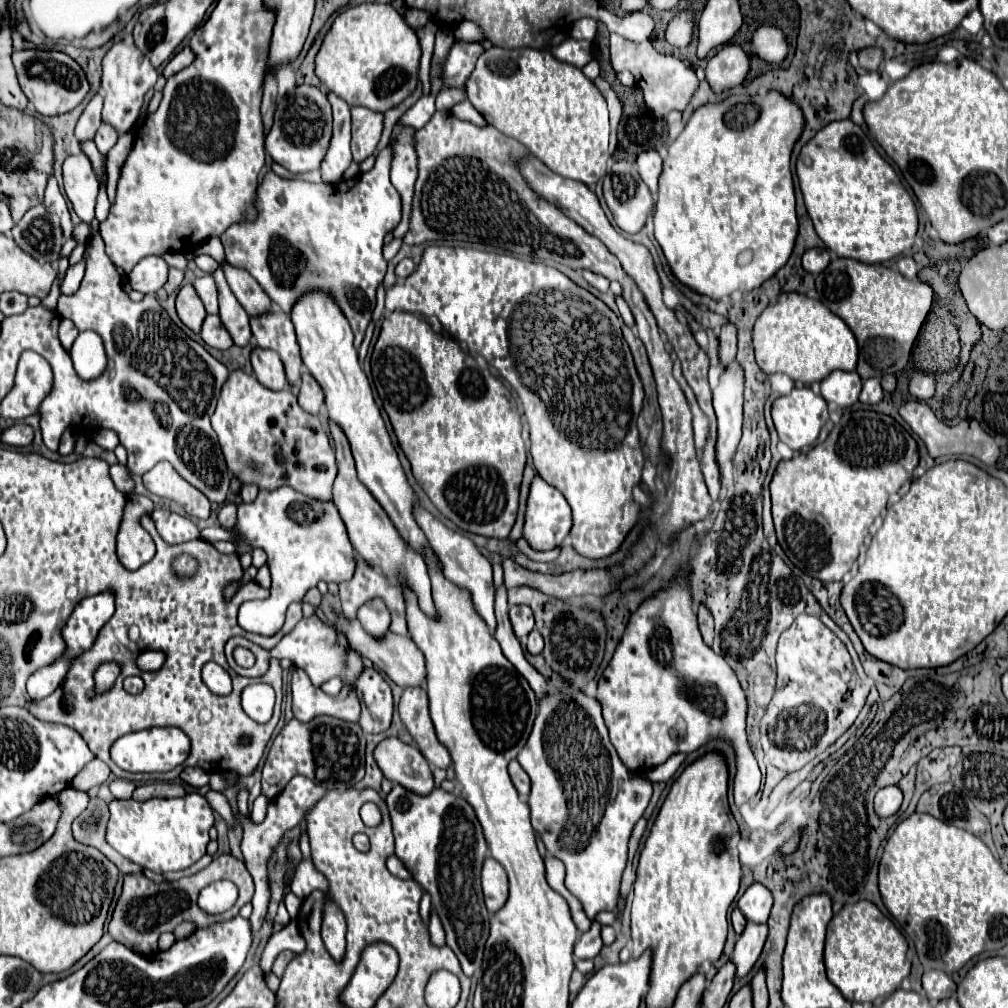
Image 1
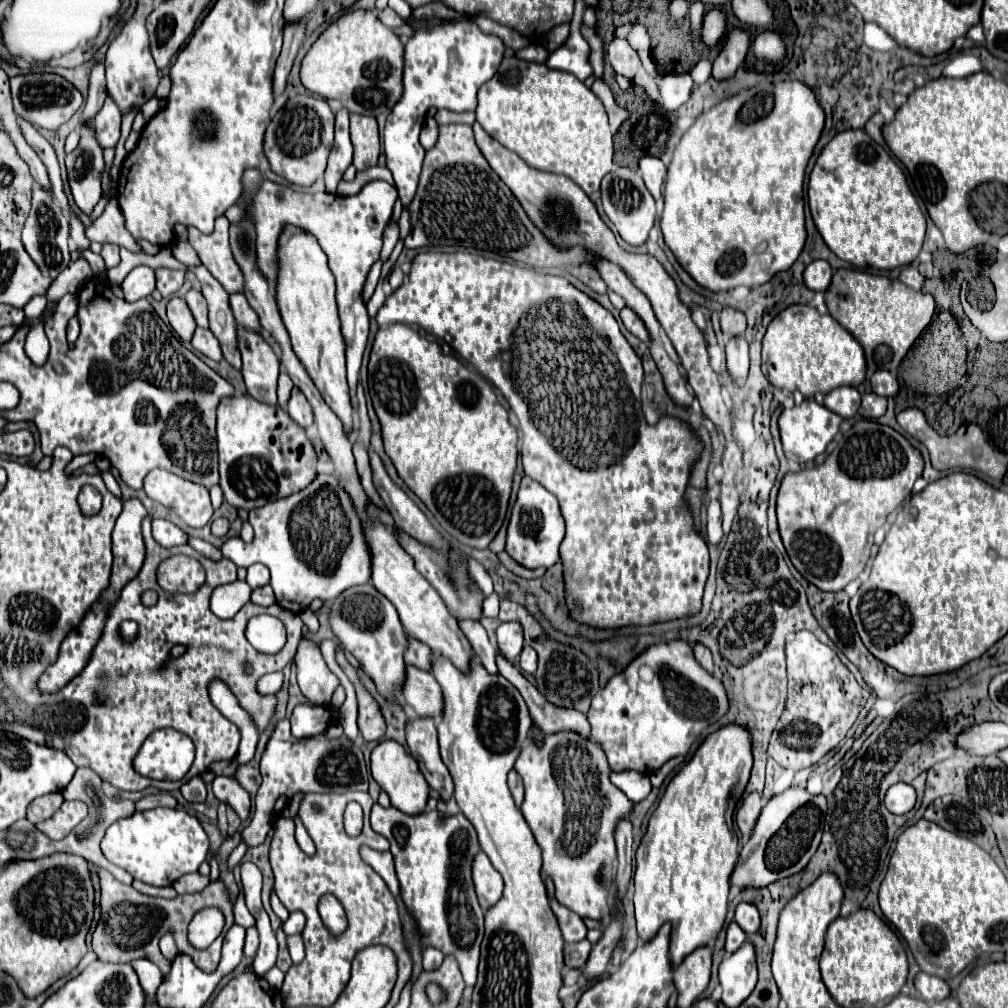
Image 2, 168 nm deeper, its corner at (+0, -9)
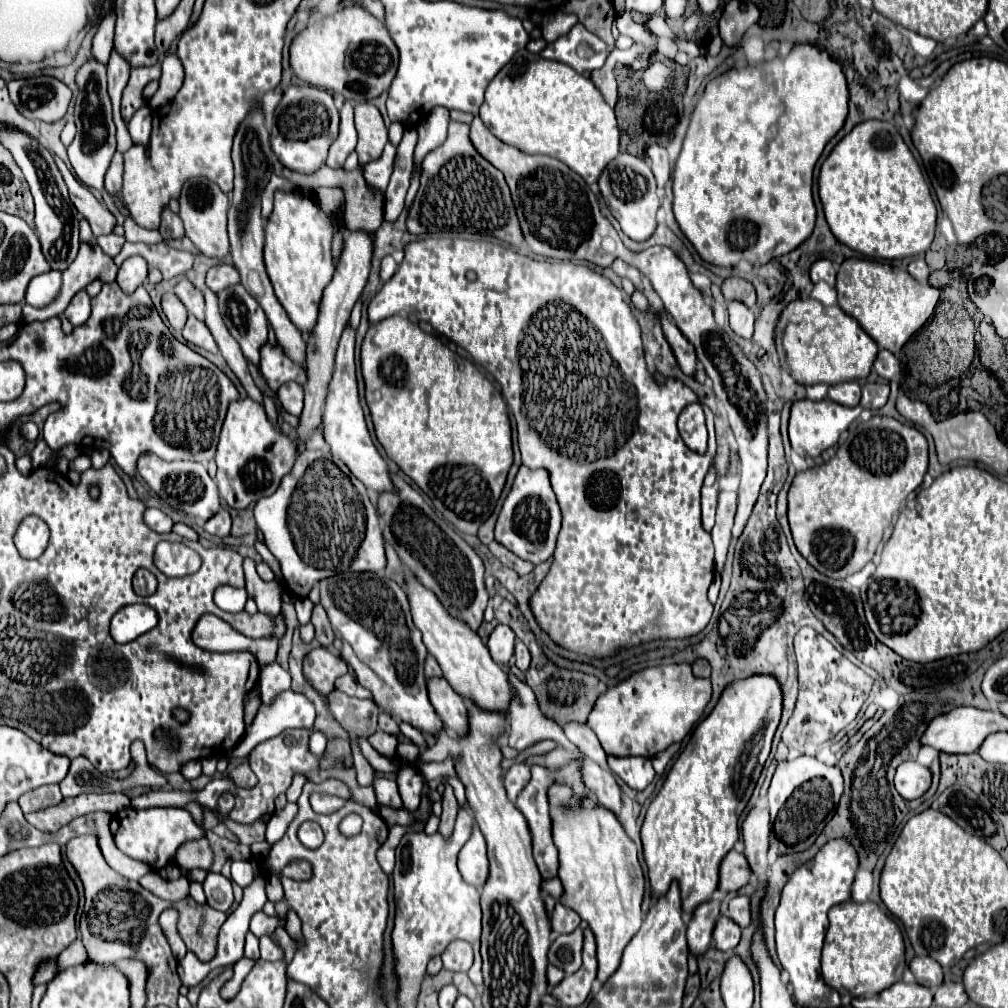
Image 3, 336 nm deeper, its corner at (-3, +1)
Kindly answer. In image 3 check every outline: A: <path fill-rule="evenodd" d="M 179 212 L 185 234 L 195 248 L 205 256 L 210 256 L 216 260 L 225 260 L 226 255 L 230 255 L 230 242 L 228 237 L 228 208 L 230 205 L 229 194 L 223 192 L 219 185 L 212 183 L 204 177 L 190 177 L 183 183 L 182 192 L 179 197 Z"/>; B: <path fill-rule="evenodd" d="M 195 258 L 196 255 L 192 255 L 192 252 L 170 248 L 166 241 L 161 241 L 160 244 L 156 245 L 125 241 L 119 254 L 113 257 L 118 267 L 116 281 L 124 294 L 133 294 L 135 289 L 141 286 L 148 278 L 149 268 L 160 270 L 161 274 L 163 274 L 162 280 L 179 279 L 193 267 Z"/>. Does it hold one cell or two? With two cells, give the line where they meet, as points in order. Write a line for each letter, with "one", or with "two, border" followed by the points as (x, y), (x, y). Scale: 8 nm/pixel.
A: one
B: two, border (117, 266), (128, 256), (138, 254), (146, 261), (149, 267)

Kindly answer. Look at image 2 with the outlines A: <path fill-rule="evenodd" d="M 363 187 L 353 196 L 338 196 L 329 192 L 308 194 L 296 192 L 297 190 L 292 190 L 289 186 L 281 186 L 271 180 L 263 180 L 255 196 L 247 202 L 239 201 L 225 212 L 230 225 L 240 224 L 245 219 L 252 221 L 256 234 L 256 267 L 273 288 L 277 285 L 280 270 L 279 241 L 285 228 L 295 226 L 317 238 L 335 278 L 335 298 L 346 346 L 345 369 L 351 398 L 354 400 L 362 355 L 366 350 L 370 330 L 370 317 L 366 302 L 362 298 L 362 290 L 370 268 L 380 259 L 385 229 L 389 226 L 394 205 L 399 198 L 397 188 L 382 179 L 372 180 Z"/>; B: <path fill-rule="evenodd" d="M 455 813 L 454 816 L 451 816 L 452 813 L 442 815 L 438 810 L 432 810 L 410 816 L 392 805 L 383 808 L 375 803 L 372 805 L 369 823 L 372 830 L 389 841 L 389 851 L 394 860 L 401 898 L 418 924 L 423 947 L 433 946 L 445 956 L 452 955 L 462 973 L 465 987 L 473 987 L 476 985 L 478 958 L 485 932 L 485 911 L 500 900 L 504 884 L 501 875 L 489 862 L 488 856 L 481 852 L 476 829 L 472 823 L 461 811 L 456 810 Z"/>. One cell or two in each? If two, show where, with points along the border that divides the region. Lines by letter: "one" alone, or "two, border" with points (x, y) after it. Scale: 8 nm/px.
A: one
B: two, border (480, 851), (472, 858), (471, 878), (479, 906), (484, 911)

